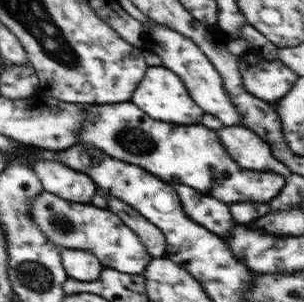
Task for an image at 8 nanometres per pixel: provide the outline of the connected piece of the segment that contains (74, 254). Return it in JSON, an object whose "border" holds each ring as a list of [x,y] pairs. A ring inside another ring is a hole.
{"border":[[[62,249],[62,261],[67,261],[66,273],[69,273],[69,279],[78,281],[95,281],[103,265],[99,259],[93,257],[93,253],[80,249]]]}

